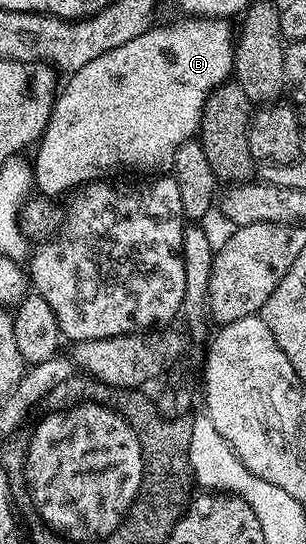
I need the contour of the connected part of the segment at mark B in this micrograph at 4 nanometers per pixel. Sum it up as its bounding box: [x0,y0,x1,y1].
[33,18,236,198]

